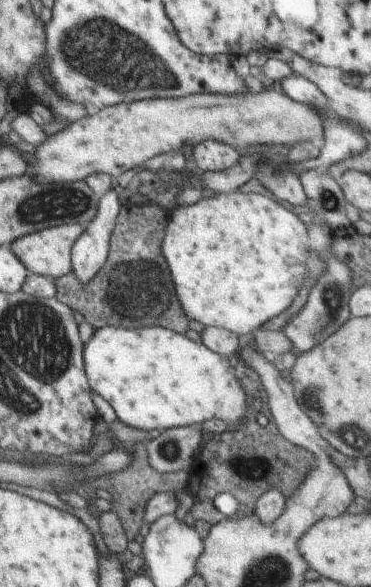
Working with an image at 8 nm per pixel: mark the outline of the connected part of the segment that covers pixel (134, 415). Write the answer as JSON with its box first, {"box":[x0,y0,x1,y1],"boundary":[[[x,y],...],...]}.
{"box":[83,325,246,433],"boundary":[[[156,325],[138,329],[101,327],[83,345],[83,355],[85,374],[92,391],[110,403],[124,425],[135,427],[141,433],[154,429],[190,427],[212,419],[238,428],[238,423],[244,423],[246,419],[246,393],[240,385],[240,379],[234,375],[230,358],[210,351],[203,343],[196,343],[185,334]]]}

